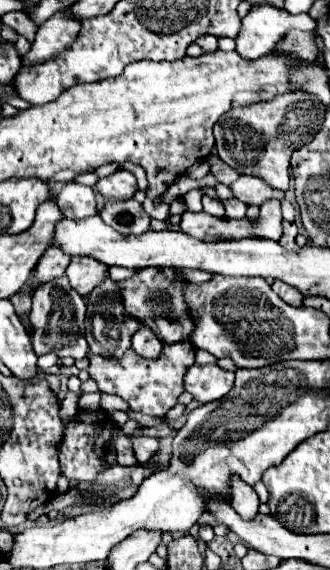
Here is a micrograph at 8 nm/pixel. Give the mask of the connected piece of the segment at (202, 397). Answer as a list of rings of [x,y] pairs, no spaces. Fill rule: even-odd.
[[[194,364],[188,370],[190,370],[190,374],[196,374],[196,376],[190,376],[196,380],[186,380],[186,384],[188,382],[198,384],[198,388],[188,388],[188,392],[194,396],[194,400],[198,404],[220,400],[234,386],[234,374],[220,368],[218,364],[208,364],[208,366],[196,366]]]

